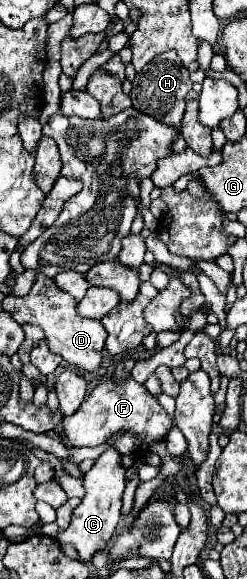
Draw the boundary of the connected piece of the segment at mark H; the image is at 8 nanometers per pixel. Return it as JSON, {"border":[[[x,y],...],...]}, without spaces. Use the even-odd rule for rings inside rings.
{"border":[[[166,51],[160,53],[158,57],[154,57],[144,69],[142,73],[138,73],[132,81],[132,107],[138,111],[144,111],[146,115],[152,115],[156,119],[164,119],[164,123],[172,123],[176,127],[180,127],[182,123],[182,115],[186,109],[184,97],[188,95],[188,91],[192,89],[192,81],[190,81],[190,73],[188,69],[180,63],[180,57],[176,55],[176,51]]]}

